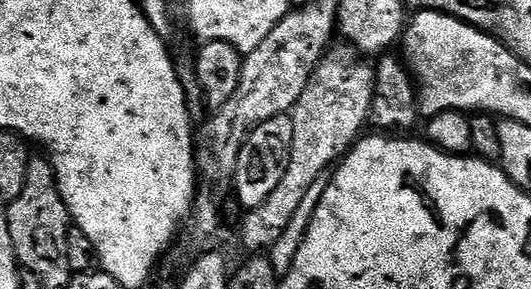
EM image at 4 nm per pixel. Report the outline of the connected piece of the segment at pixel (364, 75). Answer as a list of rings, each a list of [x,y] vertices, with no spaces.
[[[350,49],[345,50],[338,51],[335,55],[333,53],[327,54],[322,62],[314,68],[314,73],[311,75],[308,85],[305,86],[300,95],[300,101],[290,112],[290,118],[292,118],[292,125],[290,125],[291,149],[284,177],[281,178],[280,185],[276,185],[276,189],[269,194],[269,197],[260,206],[246,213],[247,216],[240,229],[240,241],[243,247],[250,251],[248,253],[260,253],[269,250],[280,239],[284,229],[288,227],[290,221],[296,215],[306,192],[314,184],[314,180],[327,172],[328,168],[326,167],[328,165],[333,166],[340,158],[345,156],[361,136],[362,132],[360,131],[363,129],[364,123],[369,122],[371,103],[374,100],[375,68],[371,64],[369,67],[366,64],[369,62],[361,54]]]

